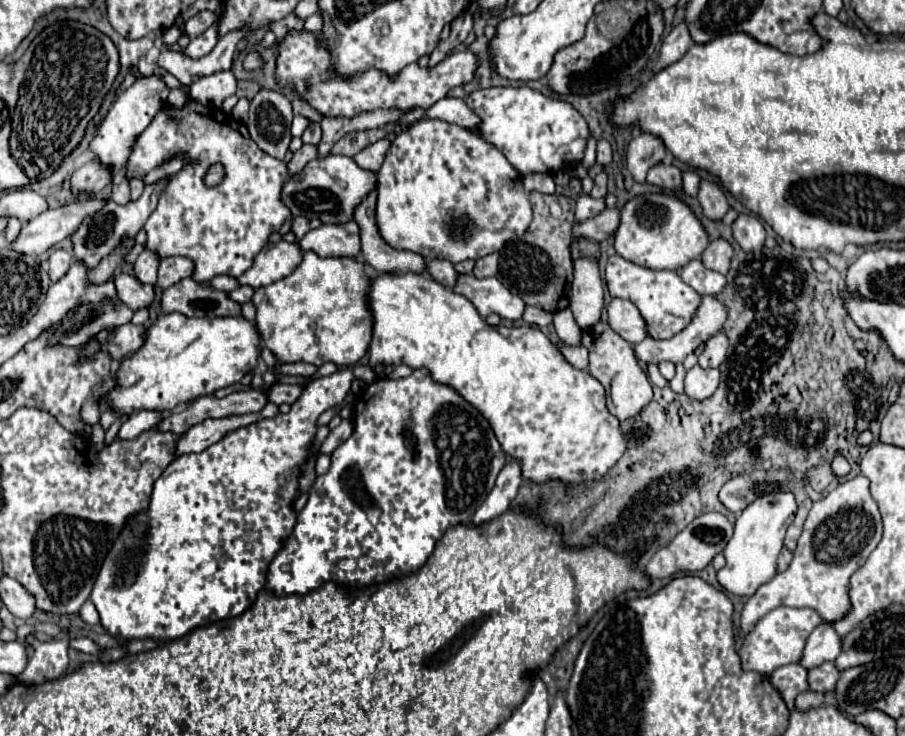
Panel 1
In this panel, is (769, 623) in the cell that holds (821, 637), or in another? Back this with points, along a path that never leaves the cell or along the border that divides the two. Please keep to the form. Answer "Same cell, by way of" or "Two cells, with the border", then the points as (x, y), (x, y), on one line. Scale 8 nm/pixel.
Two cells, with the border (800, 663), (808, 636), (818, 626), (827, 623)

